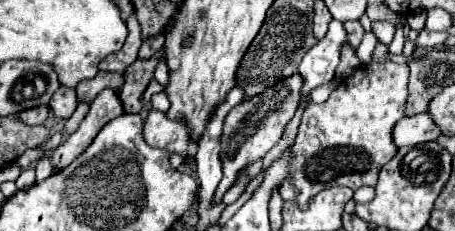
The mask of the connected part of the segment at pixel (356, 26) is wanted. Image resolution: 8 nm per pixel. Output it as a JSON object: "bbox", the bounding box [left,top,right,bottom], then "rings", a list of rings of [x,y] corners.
{"bbox":[344,22,364,48],"rings":[[[346,22],[344,28],[346,28],[346,34],[348,34],[348,44],[350,44],[352,48],[358,48],[358,44],[360,44],[360,40],[362,40],[362,36],[364,36],[362,24],[360,24],[360,22]]]}

